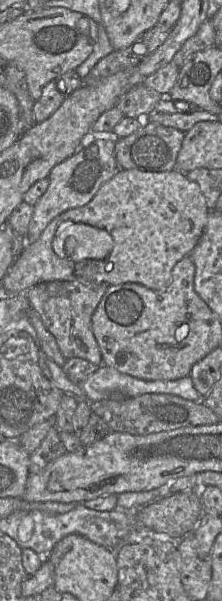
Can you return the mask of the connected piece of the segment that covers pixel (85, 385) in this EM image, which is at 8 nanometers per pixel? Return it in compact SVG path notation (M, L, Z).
M46 357L46 363L50 369L55 386L65 394L72 394L77 400L87 399L90 403L95 403L101 400L108 400L108 396L112 392L121 393L126 398L147 393L165 393L173 394L194 402L202 400L202 396L195 389L190 375L176 380L143 380L121 373L113 367L102 364L80 384L76 384L68 379L62 367L58 366L54 361Z

